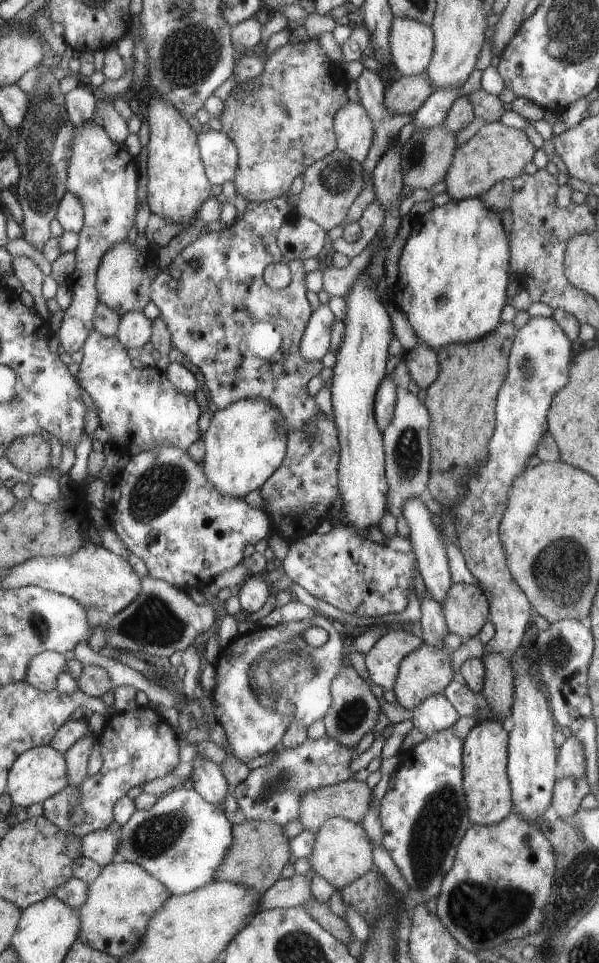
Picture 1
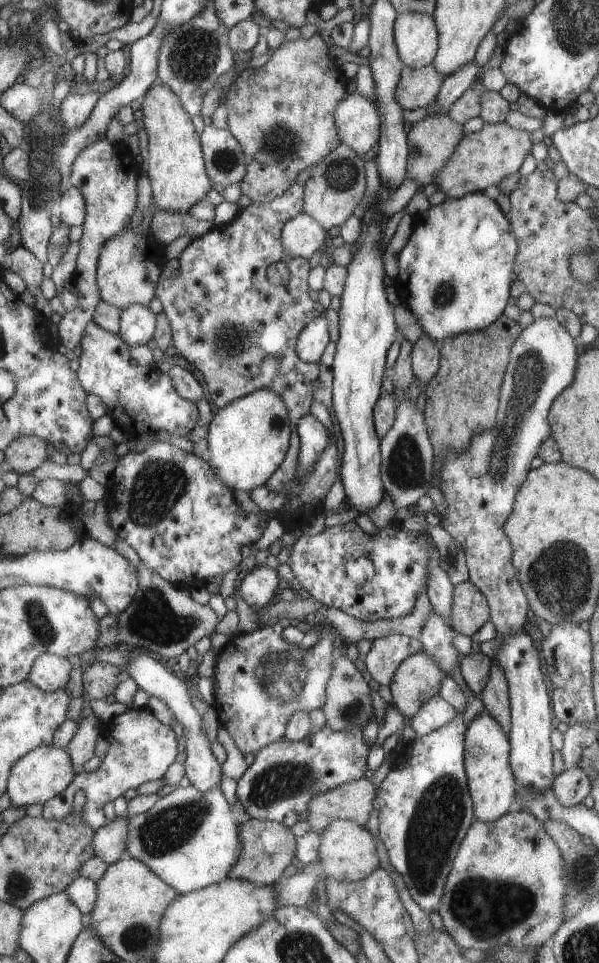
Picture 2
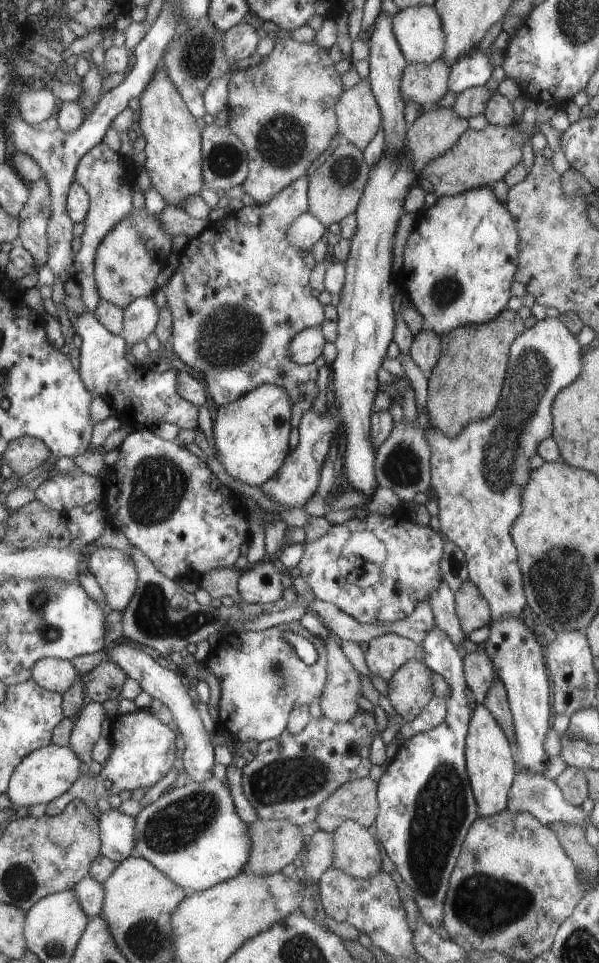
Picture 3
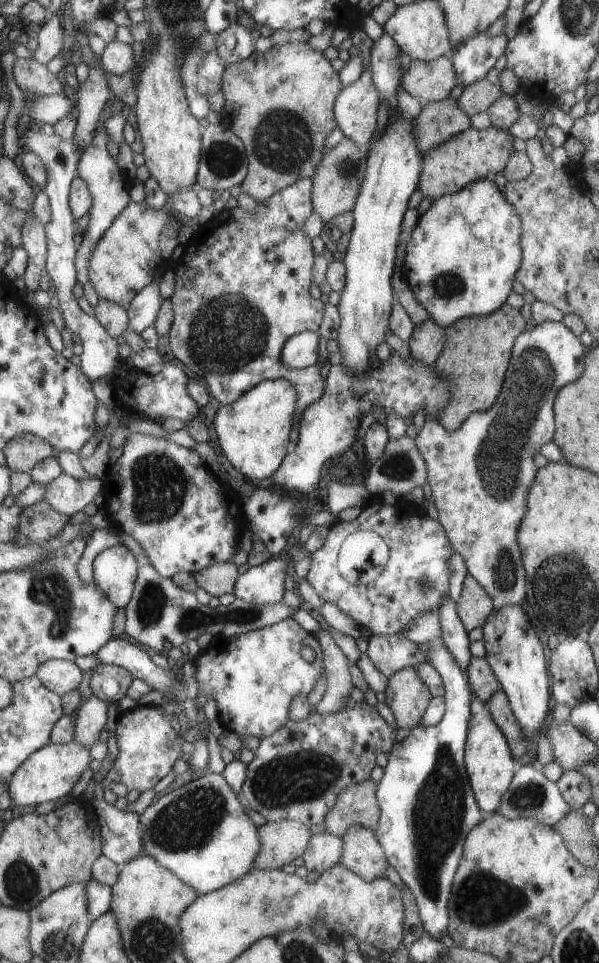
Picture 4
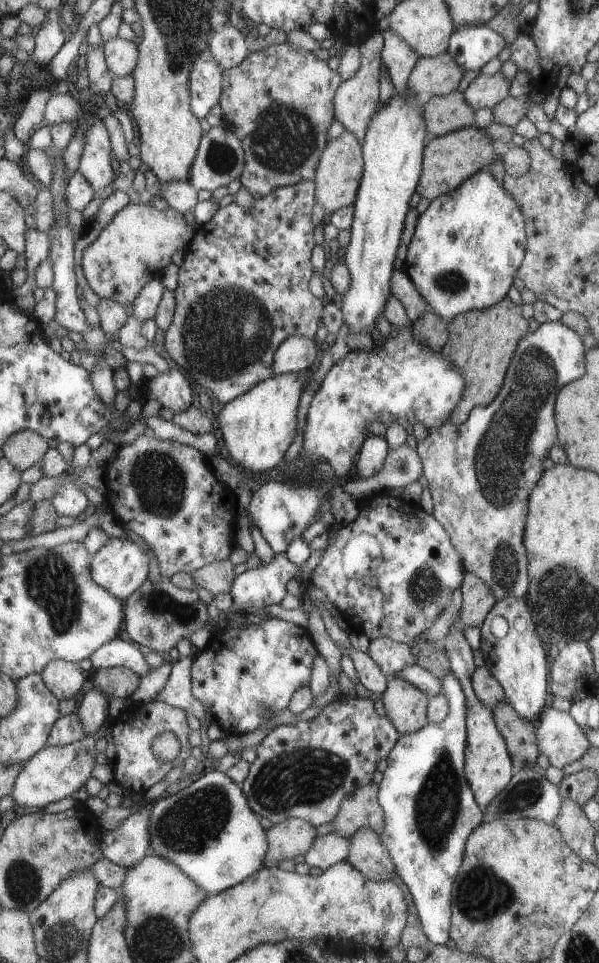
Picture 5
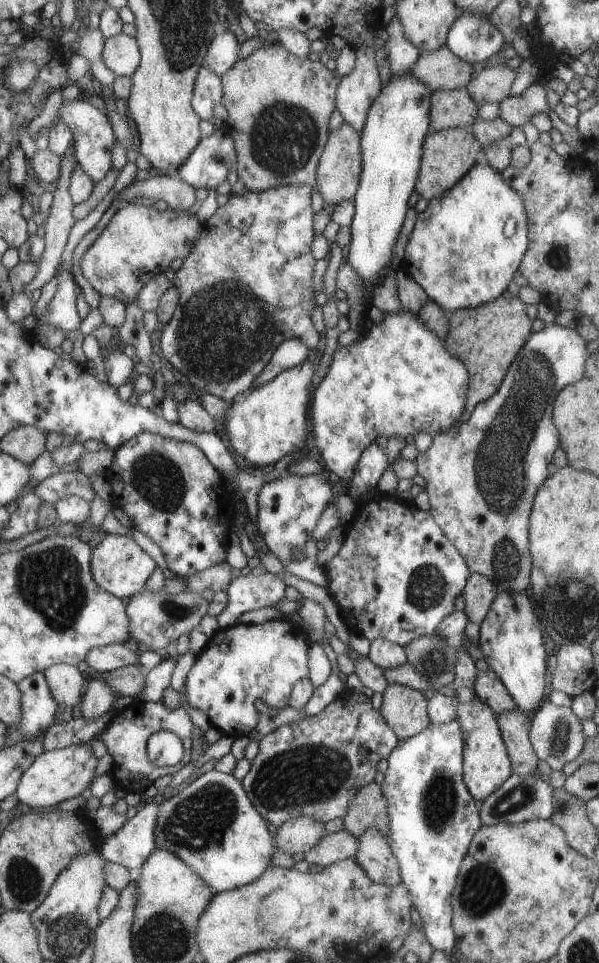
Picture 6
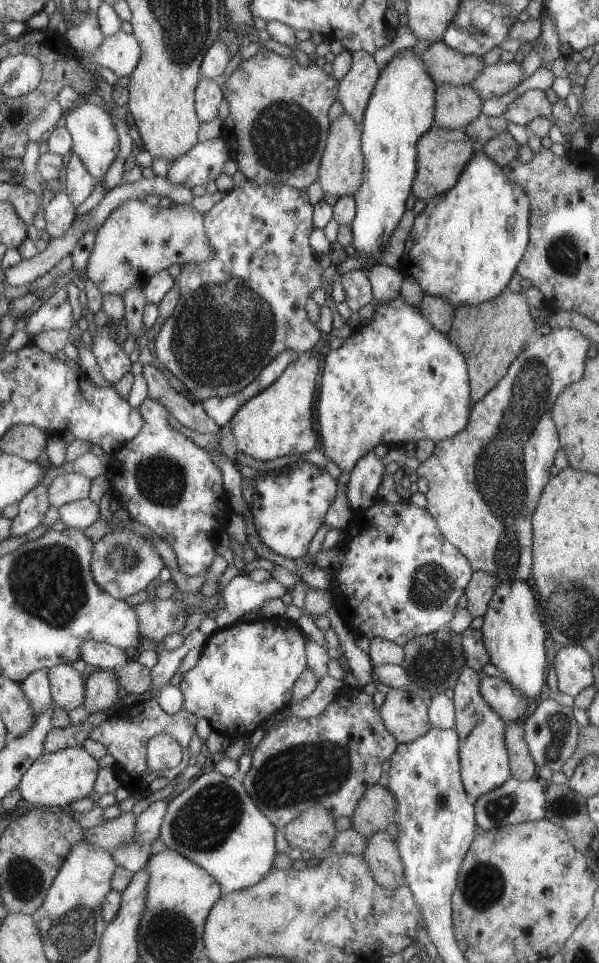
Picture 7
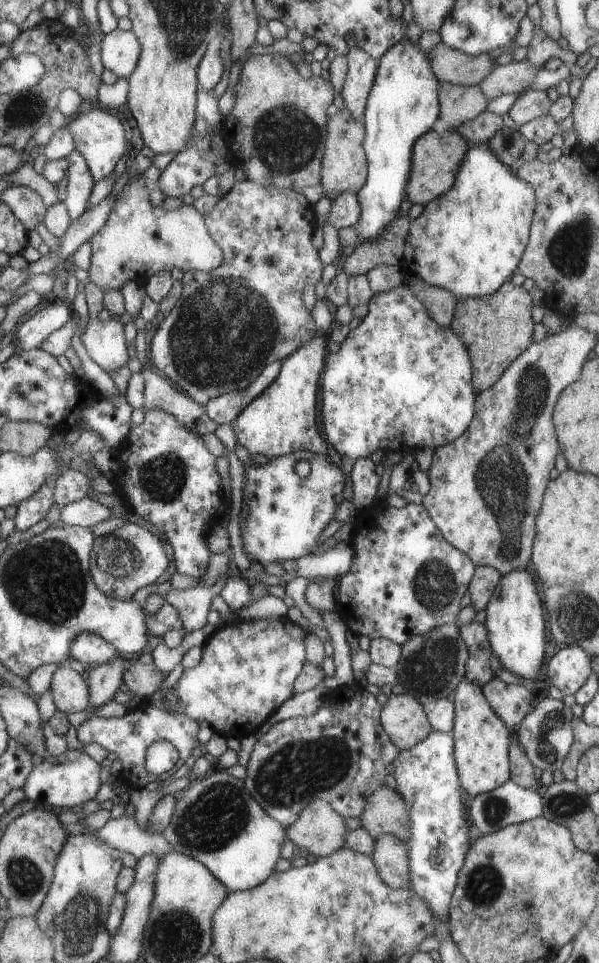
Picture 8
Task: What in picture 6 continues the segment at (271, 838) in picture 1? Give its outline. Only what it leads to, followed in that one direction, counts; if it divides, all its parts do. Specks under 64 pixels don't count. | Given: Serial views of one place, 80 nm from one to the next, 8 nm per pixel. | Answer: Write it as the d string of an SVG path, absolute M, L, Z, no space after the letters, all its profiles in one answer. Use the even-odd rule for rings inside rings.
M298 816L279 825L273 838L276 838L277 850L291 856L296 852L306 853L324 837L324 834L322 822L317 822L309 816Z

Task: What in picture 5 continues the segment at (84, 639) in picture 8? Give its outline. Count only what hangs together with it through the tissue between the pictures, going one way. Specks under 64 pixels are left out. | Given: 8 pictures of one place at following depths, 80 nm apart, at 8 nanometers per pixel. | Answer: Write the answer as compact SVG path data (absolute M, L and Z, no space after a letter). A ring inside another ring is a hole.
M121 638L101 646L91 657L90 661L96 670L111 669L116 667L128 667L139 675L145 676L154 668L151 668L145 660L146 649L129 644Z

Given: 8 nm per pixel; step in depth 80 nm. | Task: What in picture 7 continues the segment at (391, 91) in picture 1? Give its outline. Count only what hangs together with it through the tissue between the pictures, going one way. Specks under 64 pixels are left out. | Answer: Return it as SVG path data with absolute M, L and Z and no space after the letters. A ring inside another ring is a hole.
M442 40L433 41L419 58L437 84L469 85L485 68L481 58L462 55Z

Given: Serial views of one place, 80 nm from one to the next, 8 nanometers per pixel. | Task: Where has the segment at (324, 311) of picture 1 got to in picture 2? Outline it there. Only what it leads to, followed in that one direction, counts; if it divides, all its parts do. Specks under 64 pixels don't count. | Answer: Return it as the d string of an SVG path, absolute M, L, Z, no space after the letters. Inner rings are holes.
M326 312L313 319L296 338L296 354L304 363L319 363L319 357L328 342Z

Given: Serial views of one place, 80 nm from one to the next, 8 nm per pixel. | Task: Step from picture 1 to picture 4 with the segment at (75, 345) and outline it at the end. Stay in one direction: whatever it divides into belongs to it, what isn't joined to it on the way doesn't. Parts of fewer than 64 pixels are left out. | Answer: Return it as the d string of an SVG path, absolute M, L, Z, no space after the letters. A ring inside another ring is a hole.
M103 125L94 134L93 144L82 152L78 171L79 176L84 178L85 182L89 185L94 198L94 205L89 212L89 225L83 233L83 243L78 249L76 269L78 270L78 282L83 286L83 296L95 308L99 304L101 296L92 282L91 273L89 272L88 264L91 262L92 252L97 244L99 244L100 238L104 236L105 232L113 224L113 221L128 208L131 202L129 181L125 178L123 172L121 172L121 168L117 166L115 157L109 154L109 133Z

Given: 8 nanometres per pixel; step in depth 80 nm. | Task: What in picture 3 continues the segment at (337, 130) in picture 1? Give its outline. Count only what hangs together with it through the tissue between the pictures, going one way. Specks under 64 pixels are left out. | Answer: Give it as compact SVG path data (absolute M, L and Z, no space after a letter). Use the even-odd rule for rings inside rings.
M368 79L345 89L336 102L339 138L363 151L381 124L379 109Z

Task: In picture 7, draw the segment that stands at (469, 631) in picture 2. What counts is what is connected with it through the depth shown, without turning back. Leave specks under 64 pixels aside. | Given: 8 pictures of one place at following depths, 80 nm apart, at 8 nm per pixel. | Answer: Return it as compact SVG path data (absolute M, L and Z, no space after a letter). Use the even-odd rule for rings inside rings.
M473 571L471 580L465 589L465 608L472 618L483 616L488 609L488 602L499 584L499 579L488 571Z

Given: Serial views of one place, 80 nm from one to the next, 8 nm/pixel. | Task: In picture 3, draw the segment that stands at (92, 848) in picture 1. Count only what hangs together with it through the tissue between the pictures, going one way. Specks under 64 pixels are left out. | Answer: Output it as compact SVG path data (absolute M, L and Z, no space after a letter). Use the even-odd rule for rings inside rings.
M111 809L100 814L102 854L116 863L133 856L136 847L136 817Z

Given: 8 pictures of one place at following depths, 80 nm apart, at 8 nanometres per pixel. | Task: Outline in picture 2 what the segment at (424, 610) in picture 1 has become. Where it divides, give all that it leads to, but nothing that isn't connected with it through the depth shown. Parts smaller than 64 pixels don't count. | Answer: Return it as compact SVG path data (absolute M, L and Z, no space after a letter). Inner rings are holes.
M431 610L417 638L422 644L422 652L435 659L437 666L445 675L451 674L458 667L457 664L460 664L458 652L451 643L456 633L445 619Z

